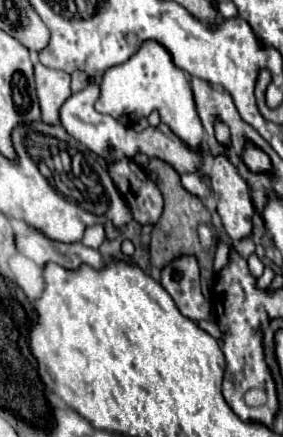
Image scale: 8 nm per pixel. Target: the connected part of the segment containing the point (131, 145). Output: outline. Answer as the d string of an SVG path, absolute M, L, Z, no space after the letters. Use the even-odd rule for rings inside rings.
M90 83L84 91L72 93L72 97L60 109L62 127L74 139L78 139L82 145L86 145L90 151L98 153L106 161L108 159L120 159L122 155L134 157L136 153L144 153L148 157L158 157L158 159L170 163L180 175L196 173L196 171L202 169L202 165L204 165L204 149L192 149L190 145L184 145L184 141L180 141L180 137L176 137L168 129L168 125L160 123L158 127L148 127L148 129L136 133L132 127L124 127L122 123L114 121L112 117L98 113L94 109L94 101L96 99L98 99L98 83ZM110 149L114 149L114 151L110 151Z

